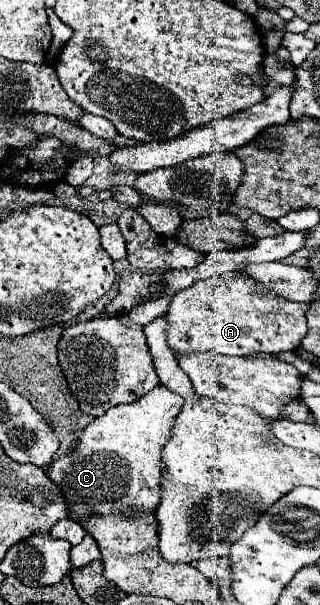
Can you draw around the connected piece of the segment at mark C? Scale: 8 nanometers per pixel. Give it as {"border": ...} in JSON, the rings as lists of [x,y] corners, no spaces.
{"border":[[[157,385],[131,405],[111,407],[111,411],[95,417],[79,433],[75,447],[45,469],[45,475],[59,487],[63,499],[69,503],[71,519],[87,521],[93,515],[129,515],[127,511],[157,509],[165,475],[161,451],[171,439],[171,429],[183,403],[185,399],[181,395]]]}

